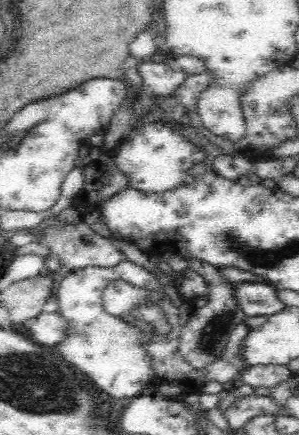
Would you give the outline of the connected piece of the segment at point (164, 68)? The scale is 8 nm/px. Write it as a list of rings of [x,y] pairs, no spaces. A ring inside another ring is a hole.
[[[137,59],[133,62],[142,77],[141,83],[156,97],[169,97],[186,78],[185,73],[175,68],[172,62],[158,59]]]

